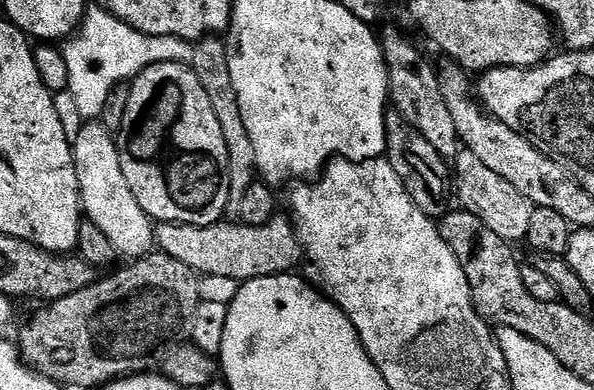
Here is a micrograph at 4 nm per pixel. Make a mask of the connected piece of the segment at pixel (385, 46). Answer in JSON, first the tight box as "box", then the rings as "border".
{"box":[379,28,462,161],"border":[[[388,28],[379,37],[380,49],[386,62],[386,74],[388,75],[388,95],[390,104],[395,111],[400,113],[438,154],[445,160],[455,161],[456,155],[462,151],[462,145],[458,138],[458,130],[454,127],[454,118],[446,107],[442,98],[442,88],[437,69],[432,69],[432,64],[399,32],[396,28]]]}

